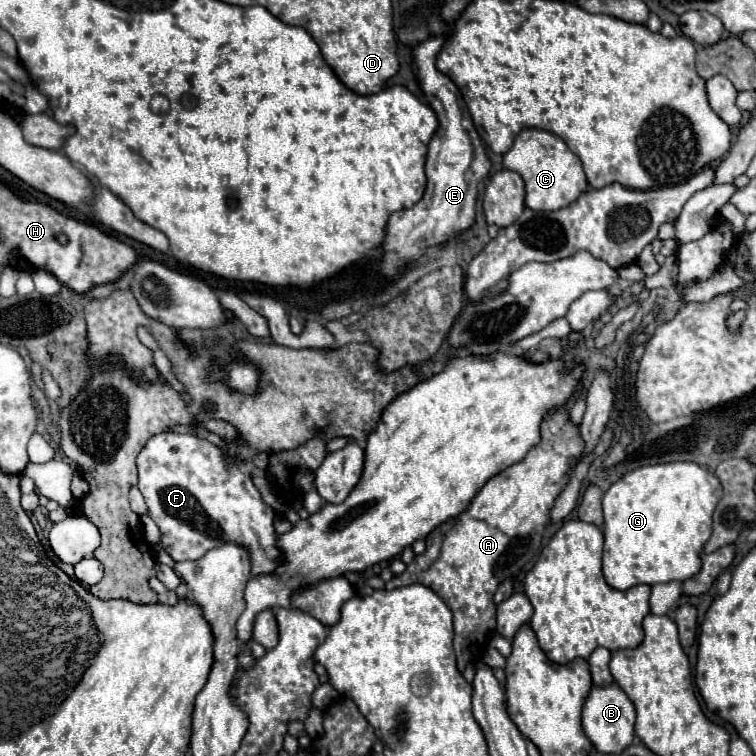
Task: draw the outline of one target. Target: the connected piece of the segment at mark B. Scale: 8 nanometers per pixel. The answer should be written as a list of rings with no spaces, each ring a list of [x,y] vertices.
[[[613,683],[609,687],[593,687],[583,707],[583,731],[599,753],[621,753],[635,737],[635,707],[629,697]]]

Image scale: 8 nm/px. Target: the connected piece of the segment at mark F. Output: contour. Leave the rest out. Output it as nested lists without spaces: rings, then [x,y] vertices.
[[[179,433],[153,435],[143,447],[143,451],[137,455],[137,469],[139,469],[137,487],[145,497],[149,517],[161,529],[161,545],[171,555],[173,561],[201,559],[209,549],[233,543],[249,551],[251,577],[271,575],[275,571],[275,563],[281,563],[281,549],[277,545],[279,533],[275,531],[273,525],[275,519],[273,507],[261,501],[261,495],[249,475],[239,471],[239,467],[227,467],[223,451],[213,443],[209,443],[207,439]]]

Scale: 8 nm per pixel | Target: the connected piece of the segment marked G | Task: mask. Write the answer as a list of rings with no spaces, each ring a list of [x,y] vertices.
[[[661,463],[639,467],[609,487],[603,495],[603,575],[609,587],[625,591],[635,585],[685,581],[699,573],[701,553],[711,537],[711,517],[723,491],[719,479],[695,463]]]

